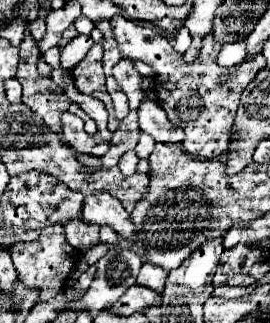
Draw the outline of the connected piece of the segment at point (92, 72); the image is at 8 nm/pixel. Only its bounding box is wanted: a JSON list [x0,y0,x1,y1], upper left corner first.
[71,43,119,131]

